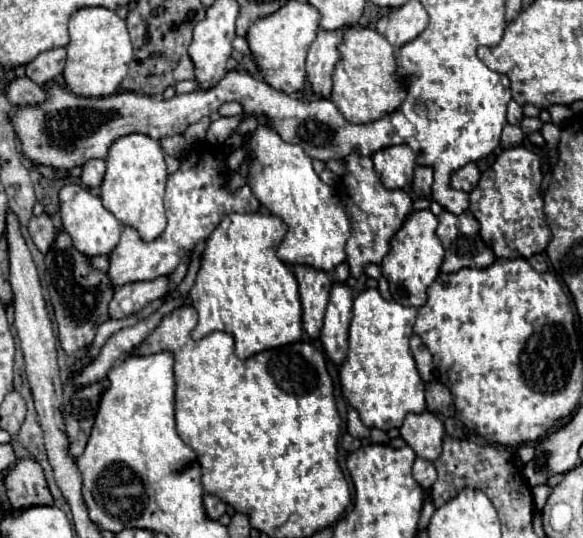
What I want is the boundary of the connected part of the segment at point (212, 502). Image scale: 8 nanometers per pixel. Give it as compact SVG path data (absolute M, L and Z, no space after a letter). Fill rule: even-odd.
M204 495L204 509L206 509L206 515L210 519L218 519L224 511L226 511L226 505L216 497L216 495Z

